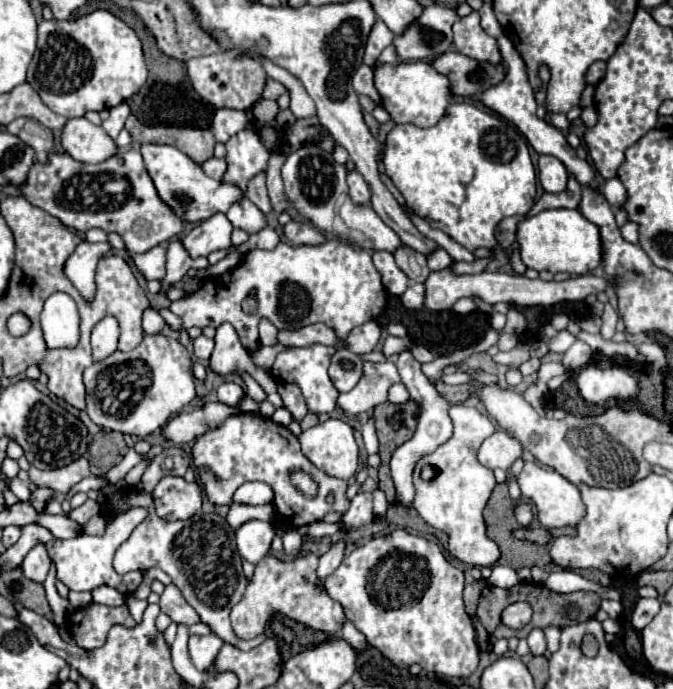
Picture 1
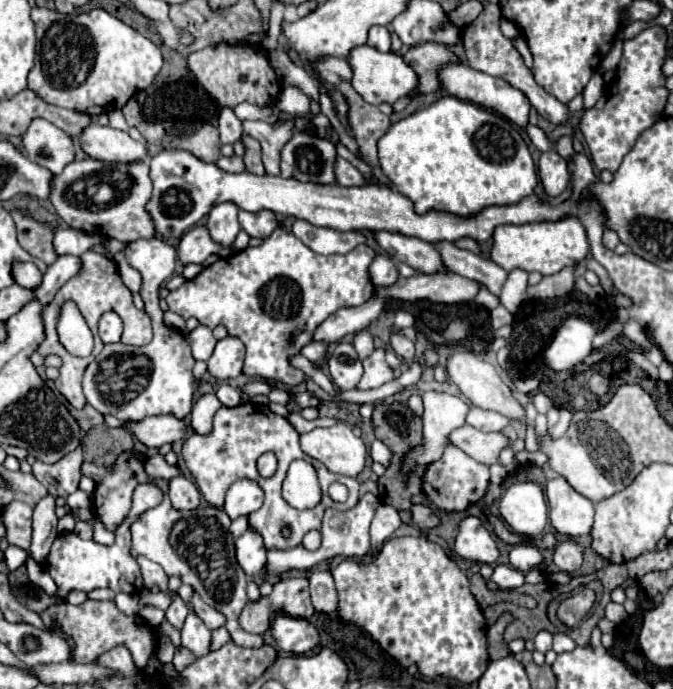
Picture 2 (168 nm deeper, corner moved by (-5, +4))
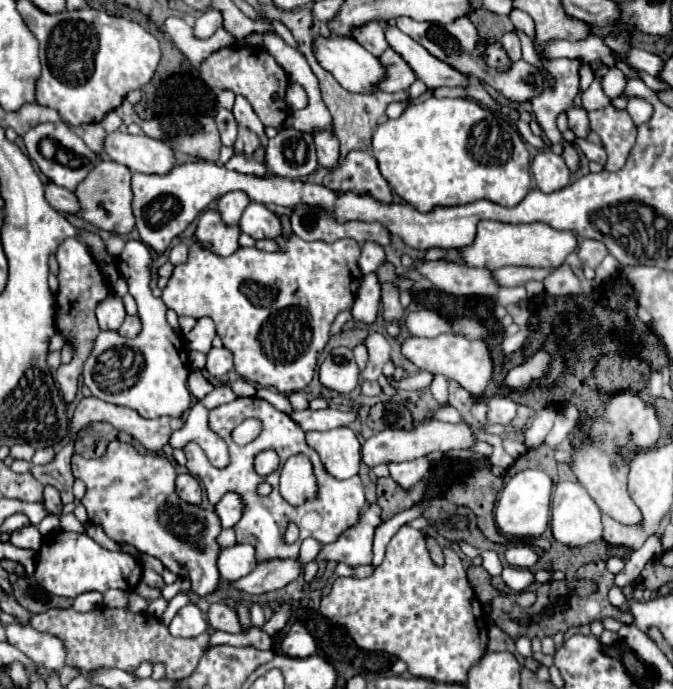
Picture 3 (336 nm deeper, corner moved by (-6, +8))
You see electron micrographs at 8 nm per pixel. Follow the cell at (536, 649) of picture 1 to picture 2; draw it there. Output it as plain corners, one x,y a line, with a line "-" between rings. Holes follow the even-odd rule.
545,630
539,632
539,634
535,636
535,640
533,640
533,642
535,642
535,650
539,650
539,652
543,652
543,654
545,654
547,650
551,650
551,642
553,642
551,638
553,638
553,636
551,636
549,632
545,632

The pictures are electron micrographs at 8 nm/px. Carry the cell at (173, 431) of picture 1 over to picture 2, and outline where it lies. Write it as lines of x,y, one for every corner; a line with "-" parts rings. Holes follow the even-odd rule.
151,416
139,422
125,422
125,430
133,432
135,438
147,448
161,448
163,444
173,444
185,438
187,426
179,418
171,416

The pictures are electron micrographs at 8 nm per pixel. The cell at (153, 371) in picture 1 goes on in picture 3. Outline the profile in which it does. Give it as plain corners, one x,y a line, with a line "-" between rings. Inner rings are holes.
128,240
122,254
118,256
118,270
120,274
126,278
130,294
136,298
138,302
138,314
142,320
142,332
128,340
118,336
118,332
100,332
94,344
92,354
88,356
86,364
84,364
84,372
82,372
82,380
84,384
90,388
92,396
110,402
110,404
118,404
118,406
126,406
136,410
140,416
144,418
160,418
160,416
174,416
180,418
188,408
190,408
190,392
188,392
188,352
186,348
178,348
172,338
182,338
178,336
172,326
166,322
166,306
162,302
162,298
154,298
152,290
150,290
150,278
152,278
152,250
150,246
146,246
140,240

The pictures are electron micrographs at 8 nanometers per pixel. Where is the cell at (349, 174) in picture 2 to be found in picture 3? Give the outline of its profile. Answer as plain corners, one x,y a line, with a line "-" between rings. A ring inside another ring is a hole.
318,132
314,134
314,140
316,140
320,166
334,170
340,160
340,142
336,142
336,136
330,132

